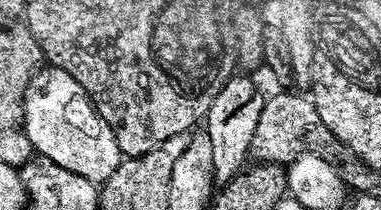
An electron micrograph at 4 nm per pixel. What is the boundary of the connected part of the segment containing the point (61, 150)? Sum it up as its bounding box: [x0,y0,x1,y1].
[20,66,124,182]

